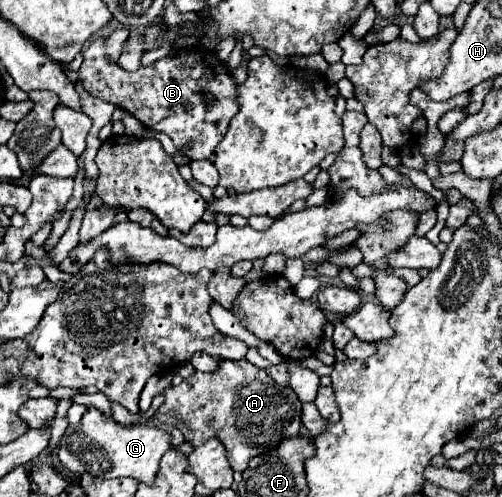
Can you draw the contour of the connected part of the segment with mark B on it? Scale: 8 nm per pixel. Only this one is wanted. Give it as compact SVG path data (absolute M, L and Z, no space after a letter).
M97 38L85 46L77 82L91 96L133 114L143 126L165 132L191 160L209 158L239 110L237 82L227 64L215 52L193 48L183 54L165 56L151 66L141 66L137 72L127 72L101 54L103 44L107 44L107 38Z

